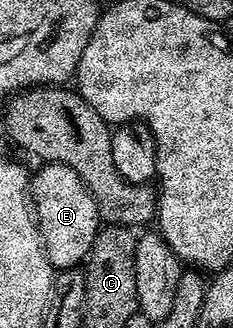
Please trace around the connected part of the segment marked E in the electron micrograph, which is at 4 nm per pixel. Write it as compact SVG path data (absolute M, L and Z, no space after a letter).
M44 162L39 167L30 176L30 200L34 205L36 222L40 225L46 258L56 270L83 265L102 227L98 206L82 178L78 178L70 166Z

